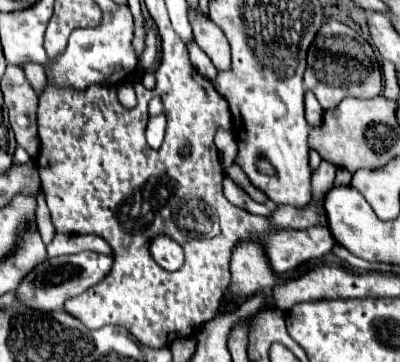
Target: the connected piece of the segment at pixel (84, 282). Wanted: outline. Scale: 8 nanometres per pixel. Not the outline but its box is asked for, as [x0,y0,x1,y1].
[16,252,112,310]

